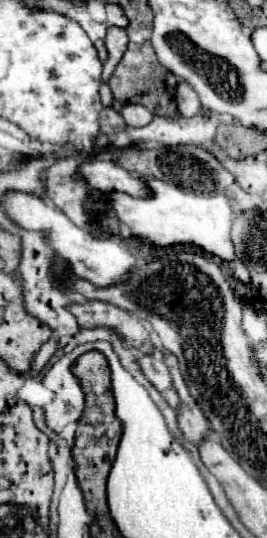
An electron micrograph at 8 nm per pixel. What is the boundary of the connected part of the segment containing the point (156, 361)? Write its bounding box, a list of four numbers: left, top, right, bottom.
[139,350,179,408]

